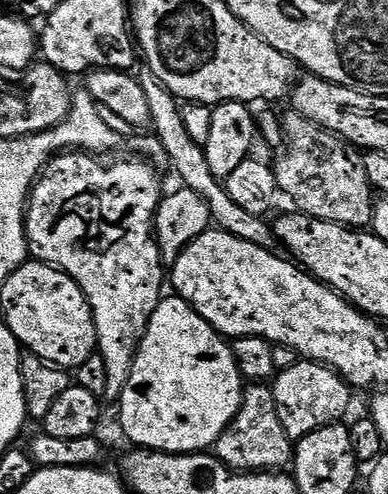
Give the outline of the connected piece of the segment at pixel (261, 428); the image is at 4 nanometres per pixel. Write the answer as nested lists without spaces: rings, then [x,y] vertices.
[[[253,383],[242,392],[241,406],[235,419],[225,428],[223,435],[219,435],[215,446],[215,456],[235,473],[263,473],[284,470],[292,462],[294,448],[294,438],[289,437],[287,431],[283,431],[283,422],[279,420],[279,407],[275,407],[275,395],[272,388],[265,383]]]

